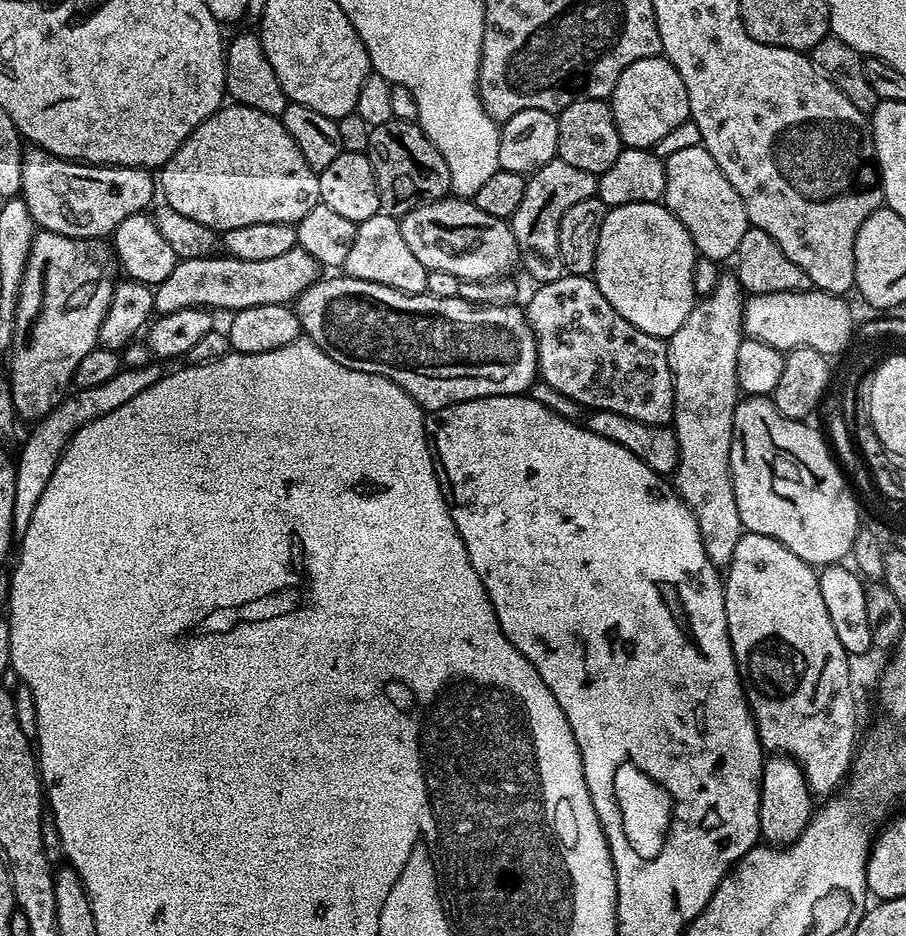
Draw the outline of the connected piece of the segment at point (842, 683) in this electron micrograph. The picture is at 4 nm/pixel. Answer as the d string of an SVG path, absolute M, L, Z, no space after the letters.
M745 532L743 536L738 538L738 546L734 546L734 558L726 569L724 597L726 598L728 633L734 650L734 658L742 673L744 694L748 698L748 705L756 723L760 745L763 746L765 753L788 756L791 760L795 760L804 772L808 789L812 791L813 797L831 797L845 783L852 767L854 753L858 748L858 736L856 740L856 692L852 689L852 668L848 665L850 657L847 650L842 646L842 642L838 642L838 634L834 631L834 622L830 622L830 614L826 611L826 601L822 598L817 569L813 565L807 564L802 558L798 558L798 554L794 554L794 550L786 550L786 546L782 546L782 542L778 542L766 534Z

